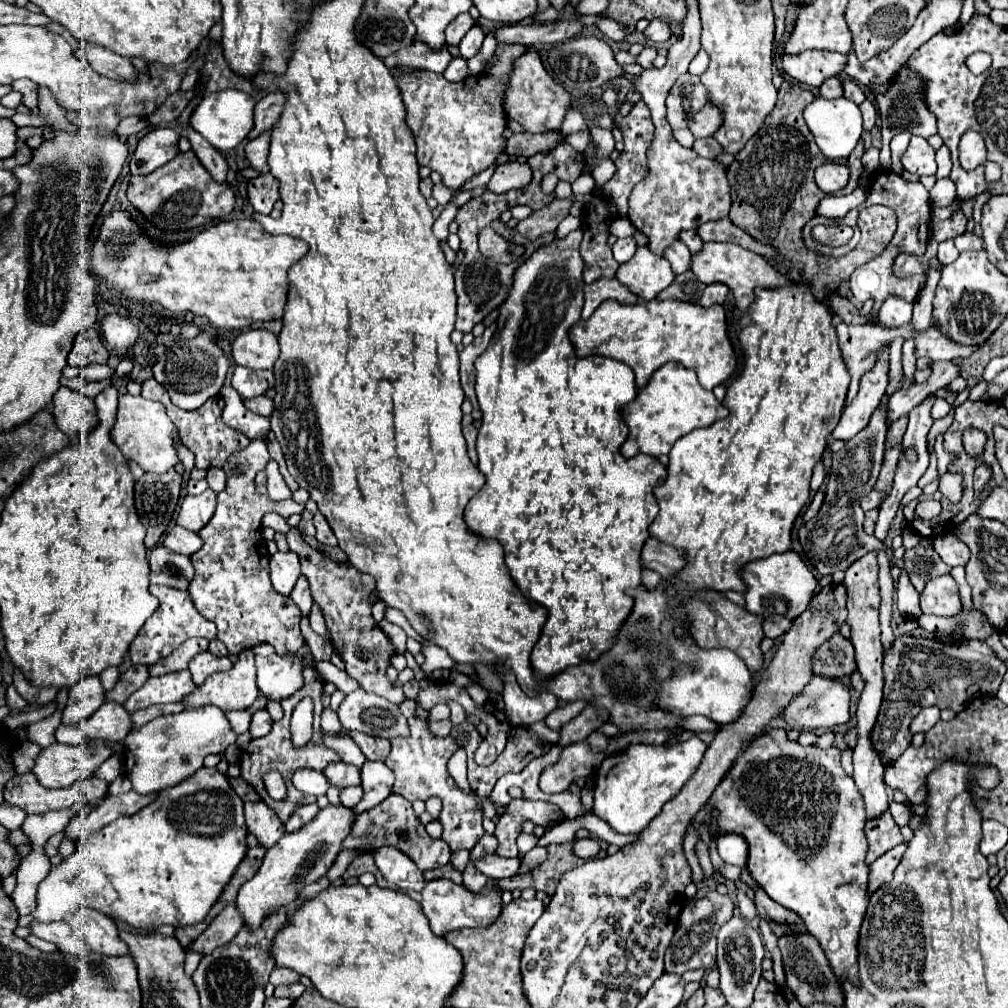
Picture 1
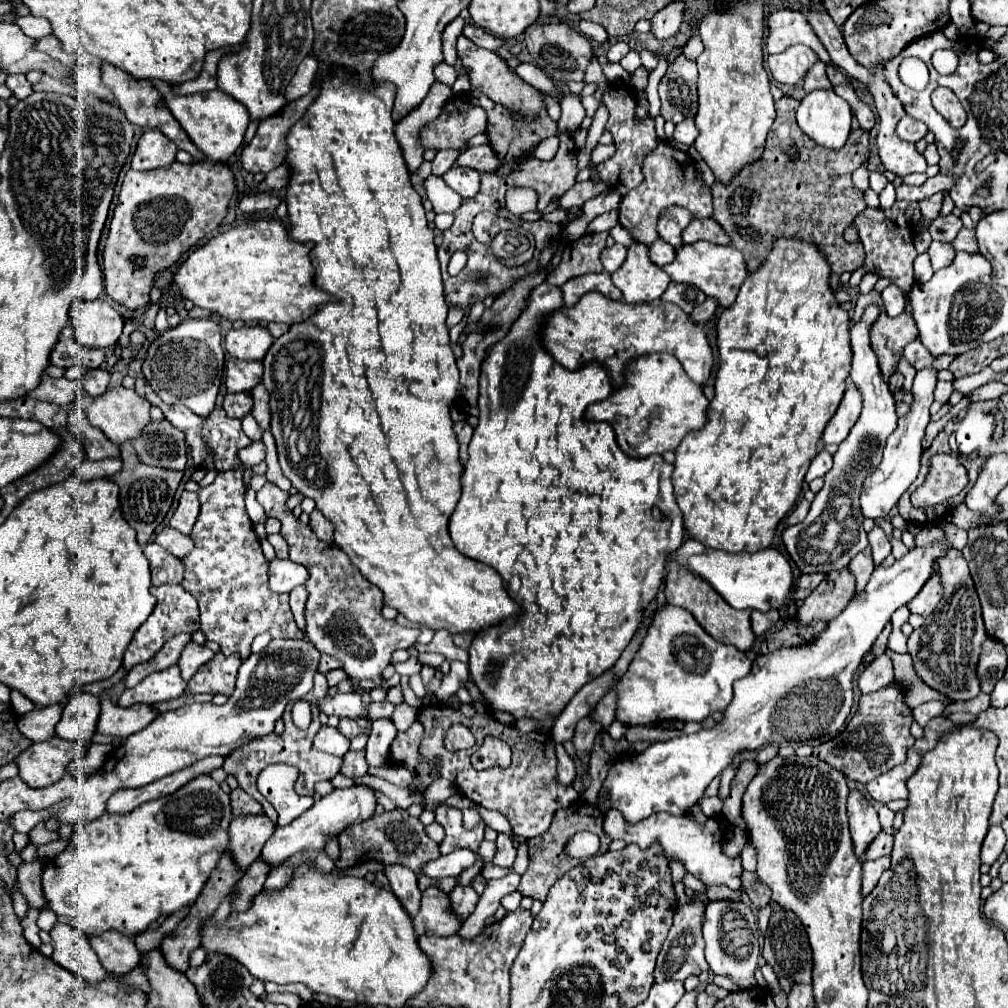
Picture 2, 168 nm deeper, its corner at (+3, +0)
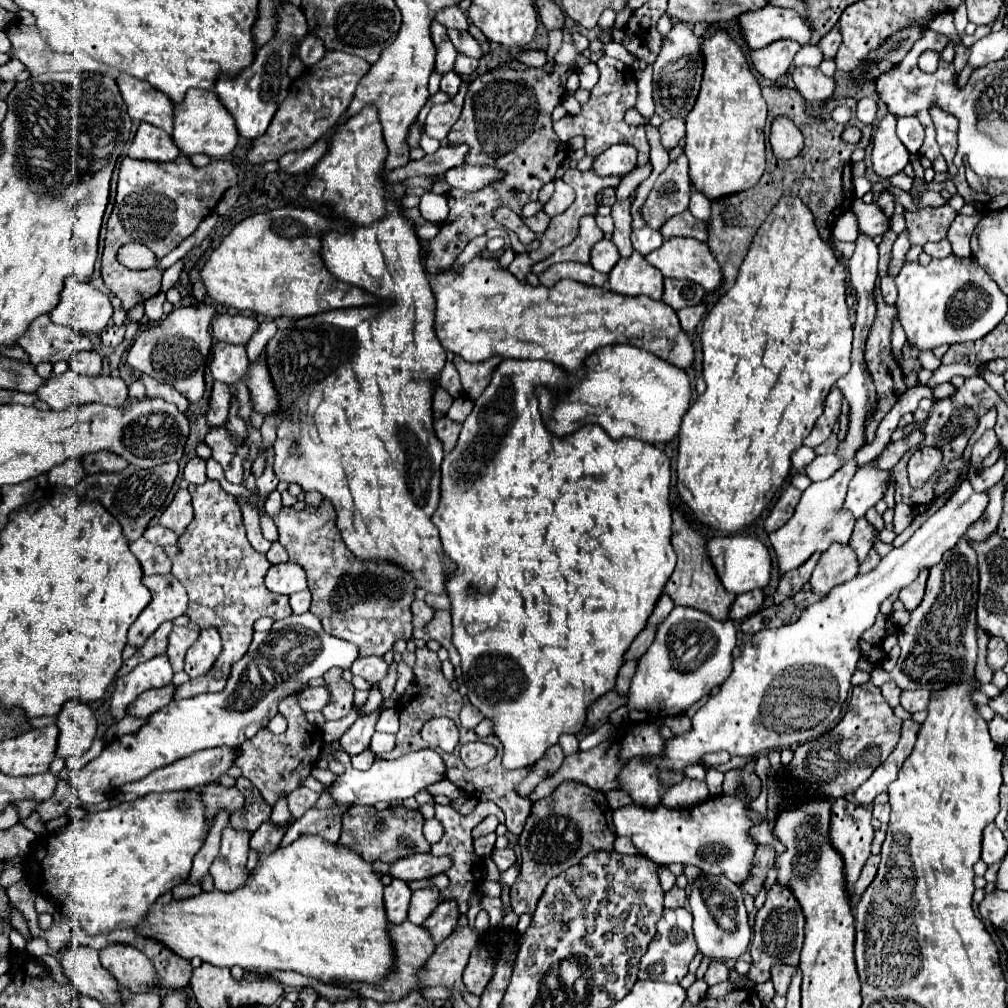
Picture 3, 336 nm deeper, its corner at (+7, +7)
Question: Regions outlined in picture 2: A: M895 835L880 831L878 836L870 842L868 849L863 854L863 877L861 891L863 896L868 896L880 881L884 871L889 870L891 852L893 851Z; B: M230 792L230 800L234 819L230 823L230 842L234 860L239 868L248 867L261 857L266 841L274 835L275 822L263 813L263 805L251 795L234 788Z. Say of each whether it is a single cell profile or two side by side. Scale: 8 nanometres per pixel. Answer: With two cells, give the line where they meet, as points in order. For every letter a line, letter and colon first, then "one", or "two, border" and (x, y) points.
A: two, border (890, 855), (887, 854), (863, 861)
B: two, border (262, 813), (245, 813), (235, 817)

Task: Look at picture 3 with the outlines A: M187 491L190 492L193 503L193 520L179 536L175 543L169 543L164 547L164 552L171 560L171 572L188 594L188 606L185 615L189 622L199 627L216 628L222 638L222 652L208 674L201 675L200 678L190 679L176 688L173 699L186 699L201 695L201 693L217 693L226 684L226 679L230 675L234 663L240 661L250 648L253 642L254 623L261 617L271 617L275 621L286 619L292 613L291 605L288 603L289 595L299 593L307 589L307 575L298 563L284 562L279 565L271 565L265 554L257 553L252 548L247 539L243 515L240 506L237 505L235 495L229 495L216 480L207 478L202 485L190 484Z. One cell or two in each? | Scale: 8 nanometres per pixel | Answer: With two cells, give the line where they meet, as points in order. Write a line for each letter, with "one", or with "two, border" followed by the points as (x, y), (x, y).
A: two, border (271, 565), (264, 577), (265, 586), (273, 592), (288, 596)

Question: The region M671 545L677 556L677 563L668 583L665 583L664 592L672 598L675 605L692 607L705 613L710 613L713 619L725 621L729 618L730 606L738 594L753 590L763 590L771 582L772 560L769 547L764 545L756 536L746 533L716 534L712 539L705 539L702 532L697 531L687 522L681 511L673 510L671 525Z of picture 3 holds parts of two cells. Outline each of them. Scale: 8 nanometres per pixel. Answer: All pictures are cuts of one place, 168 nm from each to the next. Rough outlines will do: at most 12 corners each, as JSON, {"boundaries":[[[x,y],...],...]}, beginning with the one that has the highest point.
{"boundaries":[[[673,510],[677,563],[664,592],[675,605],[729,618],[707,539]],[[743,532],[707,540],[725,591],[763,590],[768,548]]]}

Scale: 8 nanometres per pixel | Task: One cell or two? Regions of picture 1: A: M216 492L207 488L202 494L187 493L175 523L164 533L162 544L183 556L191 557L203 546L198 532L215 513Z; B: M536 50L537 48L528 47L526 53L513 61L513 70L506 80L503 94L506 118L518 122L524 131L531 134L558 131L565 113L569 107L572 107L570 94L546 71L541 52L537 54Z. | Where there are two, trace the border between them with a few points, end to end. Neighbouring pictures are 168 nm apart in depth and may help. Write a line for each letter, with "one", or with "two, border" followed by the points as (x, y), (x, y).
A: two, border (173, 523), (185, 528), (197, 532)
B: one

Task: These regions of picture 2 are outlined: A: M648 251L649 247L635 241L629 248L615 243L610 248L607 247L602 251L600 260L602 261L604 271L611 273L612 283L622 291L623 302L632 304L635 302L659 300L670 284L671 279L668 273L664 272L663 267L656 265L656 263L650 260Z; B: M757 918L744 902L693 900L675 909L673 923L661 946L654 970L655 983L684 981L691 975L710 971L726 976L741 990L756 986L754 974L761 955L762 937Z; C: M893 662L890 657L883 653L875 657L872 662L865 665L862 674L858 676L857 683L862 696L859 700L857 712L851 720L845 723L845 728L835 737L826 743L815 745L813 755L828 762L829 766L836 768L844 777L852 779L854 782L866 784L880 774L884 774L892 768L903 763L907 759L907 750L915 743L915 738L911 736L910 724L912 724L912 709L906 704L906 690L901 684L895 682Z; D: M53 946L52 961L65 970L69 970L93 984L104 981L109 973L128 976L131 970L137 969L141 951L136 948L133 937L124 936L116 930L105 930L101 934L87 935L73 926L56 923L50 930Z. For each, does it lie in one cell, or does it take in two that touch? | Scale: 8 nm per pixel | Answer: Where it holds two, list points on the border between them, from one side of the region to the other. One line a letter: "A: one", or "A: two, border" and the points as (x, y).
A: two, border (627, 248), (626, 257), (622, 263), (610, 272)
B: two, border (707, 903), (704, 906), (700, 932), (703, 936), (704, 957), (709, 970)
C: two, border (893, 679), (876, 691), (862, 695)
D: two, border (87, 935), (89, 946), (96, 954), (99, 963), (108, 973)

